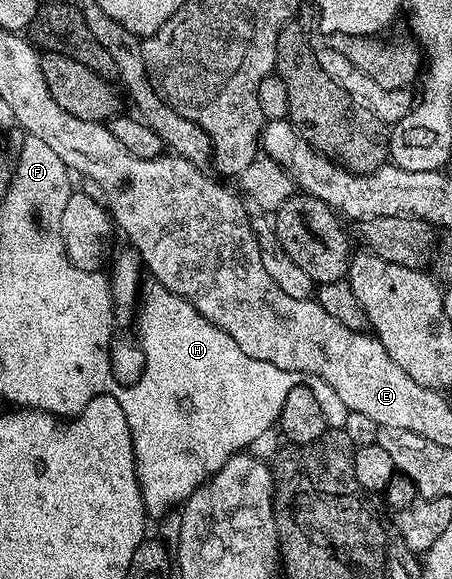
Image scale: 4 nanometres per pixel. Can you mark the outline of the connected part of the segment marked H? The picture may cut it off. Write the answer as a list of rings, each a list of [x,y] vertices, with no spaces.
[[[151,279],[142,286],[141,304],[138,306],[139,311],[139,349],[143,352],[143,374],[140,375],[139,381],[132,383],[128,389],[118,390],[117,396],[121,403],[121,411],[125,412],[125,419],[129,425],[131,432],[131,447],[135,456],[135,477],[139,480],[139,490],[143,496],[143,507],[148,518],[159,517],[162,513],[167,513],[171,508],[182,506],[187,498],[199,488],[209,481],[222,467],[225,462],[237,453],[244,452],[262,433],[267,433],[278,422],[279,412],[285,403],[285,395],[289,395],[289,391],[293,391],[293,387],[304,384],[304,374],[297,371],[281,371],[281,367],[273,367],[273,363],[265,363],[261,359],[253,359],[249,355],[245,355],[245,351],[241,351],[241,347],[237,347],[237,343],[233,343],[233,339],[229,339],[229,335],[225,335],[225,331],[221,331],[213,323],[206,321],[197,310],[192,307],[189,302],[181,295],[170,293],[160,281]]]

